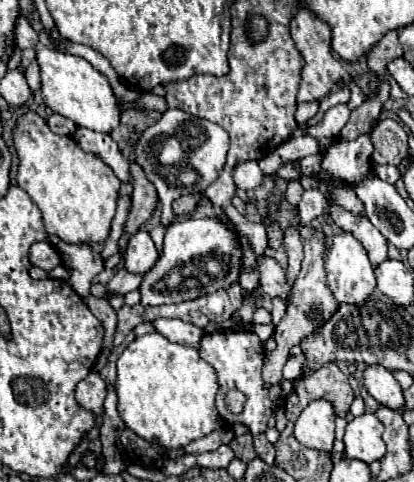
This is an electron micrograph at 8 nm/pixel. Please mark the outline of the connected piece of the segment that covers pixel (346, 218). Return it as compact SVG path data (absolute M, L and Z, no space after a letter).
M332 203L330 211L332 211L334 223L342 231L352 233L362 243L362 247L368 253L368 259L370 259L372 267L378 267L380 263L384 263L384 259L388 259L388 241L366 217L356 217L350 211L346 211L344 207L334 205L334 203Z

